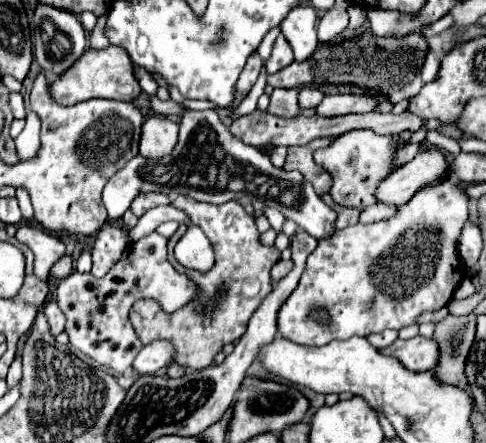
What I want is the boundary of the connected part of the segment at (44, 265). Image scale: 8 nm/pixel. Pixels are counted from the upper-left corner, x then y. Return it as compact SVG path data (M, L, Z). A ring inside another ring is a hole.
M20 227L18 233L16 233L16 239L26 243L32 251L34 251L34 273L36 277L48 281L48 273L50 273L50 267L66 253L66 245L46 233L46 231L40 231L40 229L34 229L34 227Z

